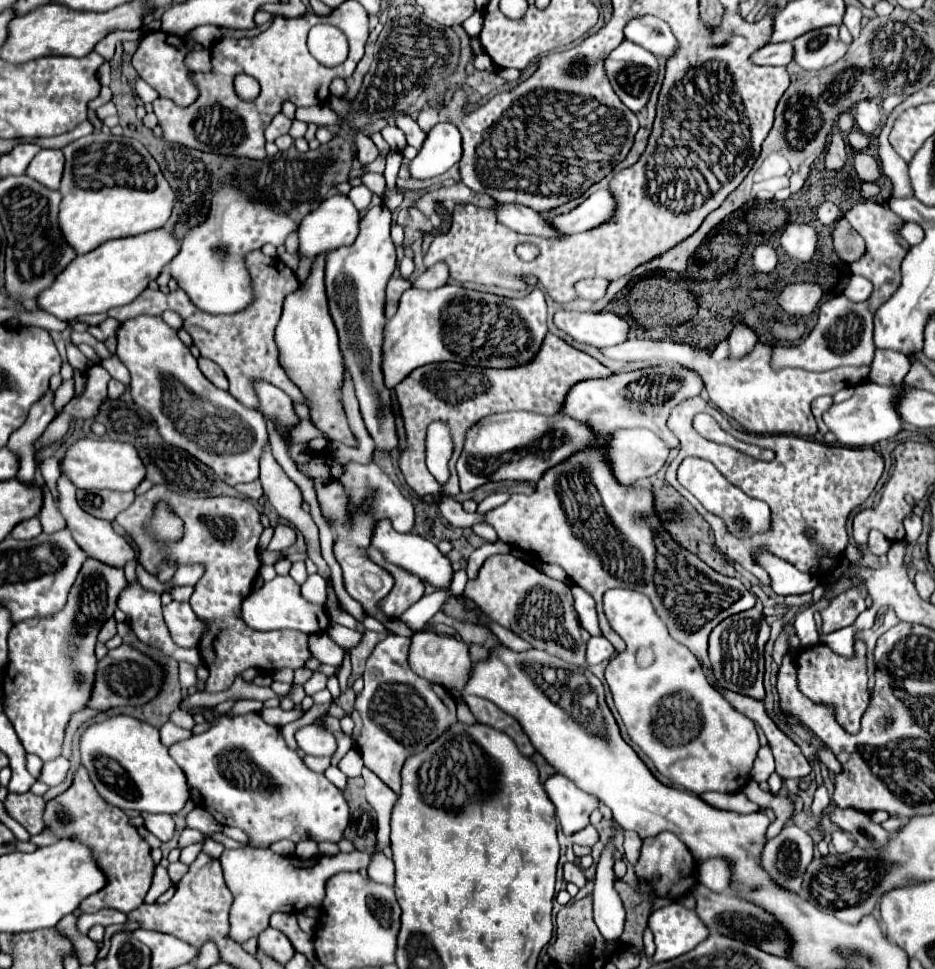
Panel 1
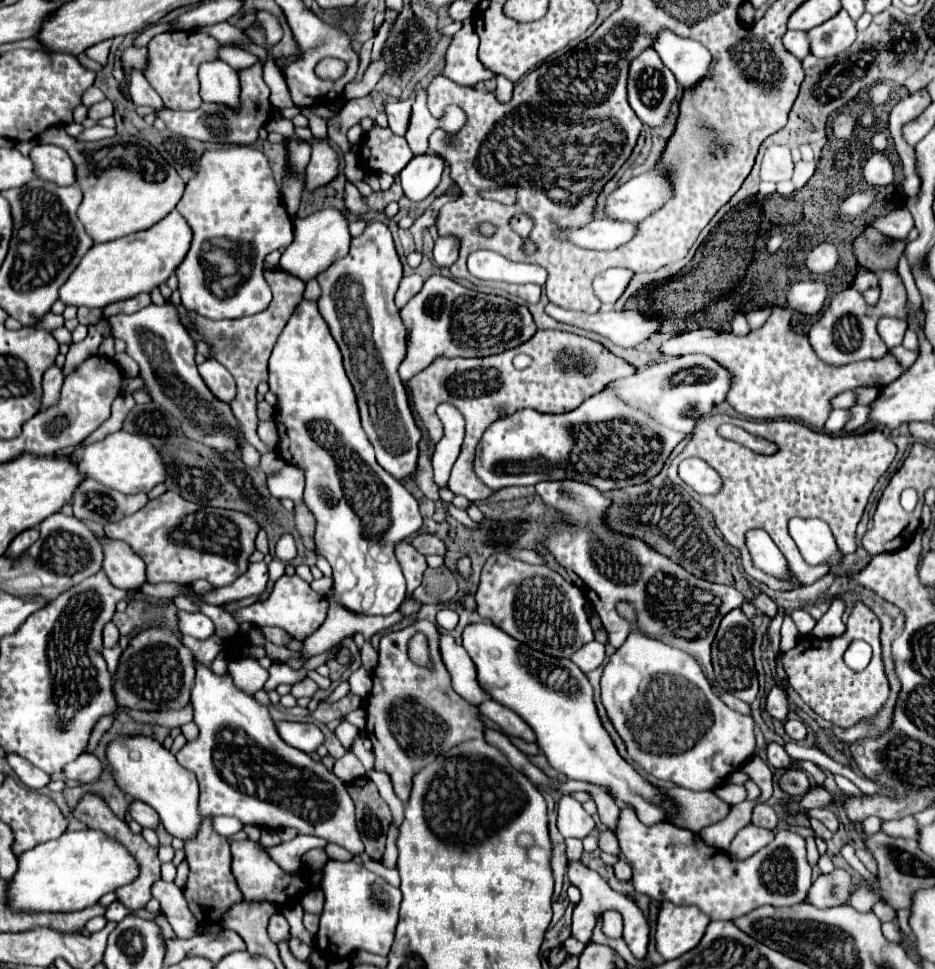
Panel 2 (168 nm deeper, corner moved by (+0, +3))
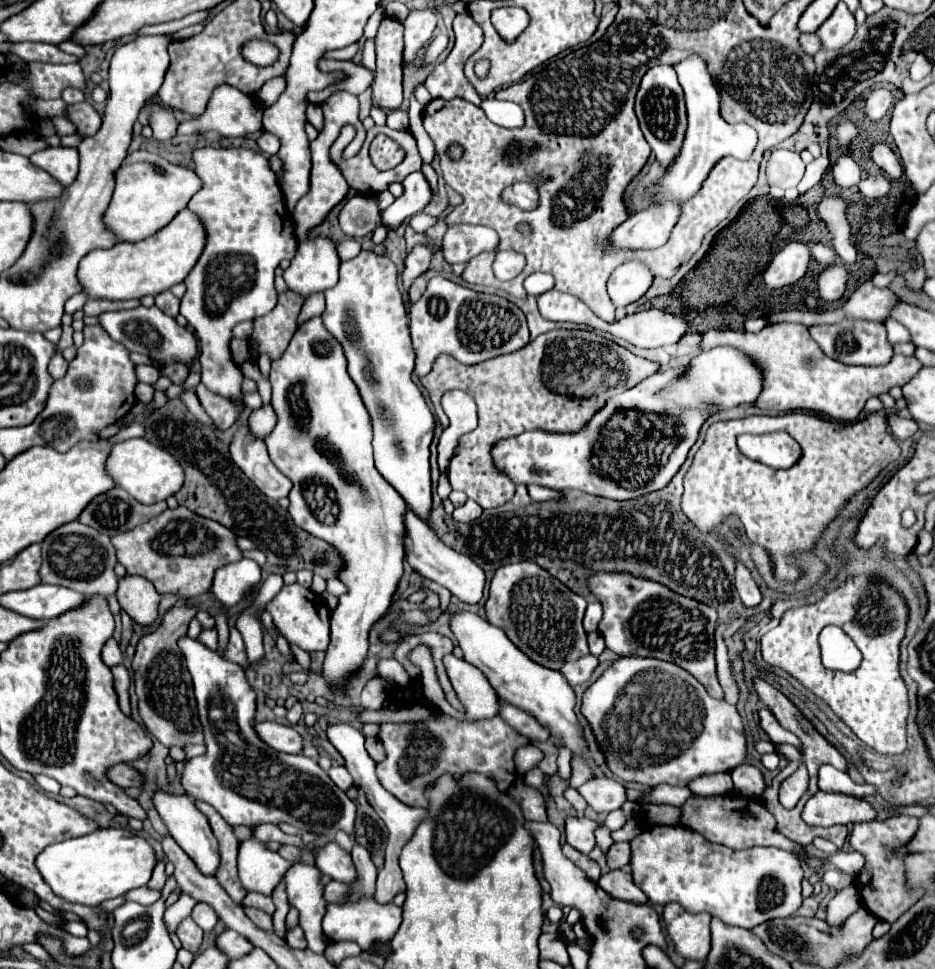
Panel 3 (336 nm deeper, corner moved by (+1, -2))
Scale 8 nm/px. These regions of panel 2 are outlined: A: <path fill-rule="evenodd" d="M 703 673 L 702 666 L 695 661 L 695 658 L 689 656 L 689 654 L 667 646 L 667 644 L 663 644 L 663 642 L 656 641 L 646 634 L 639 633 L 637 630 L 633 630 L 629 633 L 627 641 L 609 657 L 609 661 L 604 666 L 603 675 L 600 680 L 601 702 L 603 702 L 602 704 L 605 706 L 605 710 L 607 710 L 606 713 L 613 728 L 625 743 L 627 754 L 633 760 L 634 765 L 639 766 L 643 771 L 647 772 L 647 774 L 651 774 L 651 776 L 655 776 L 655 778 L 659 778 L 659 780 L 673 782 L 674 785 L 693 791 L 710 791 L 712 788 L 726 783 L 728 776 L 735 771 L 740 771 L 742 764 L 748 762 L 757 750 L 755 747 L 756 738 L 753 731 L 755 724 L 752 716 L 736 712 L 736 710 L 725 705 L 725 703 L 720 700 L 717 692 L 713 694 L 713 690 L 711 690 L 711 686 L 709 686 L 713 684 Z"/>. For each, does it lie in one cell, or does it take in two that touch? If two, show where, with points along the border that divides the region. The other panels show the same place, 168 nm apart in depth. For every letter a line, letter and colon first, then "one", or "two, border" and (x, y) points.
A: one

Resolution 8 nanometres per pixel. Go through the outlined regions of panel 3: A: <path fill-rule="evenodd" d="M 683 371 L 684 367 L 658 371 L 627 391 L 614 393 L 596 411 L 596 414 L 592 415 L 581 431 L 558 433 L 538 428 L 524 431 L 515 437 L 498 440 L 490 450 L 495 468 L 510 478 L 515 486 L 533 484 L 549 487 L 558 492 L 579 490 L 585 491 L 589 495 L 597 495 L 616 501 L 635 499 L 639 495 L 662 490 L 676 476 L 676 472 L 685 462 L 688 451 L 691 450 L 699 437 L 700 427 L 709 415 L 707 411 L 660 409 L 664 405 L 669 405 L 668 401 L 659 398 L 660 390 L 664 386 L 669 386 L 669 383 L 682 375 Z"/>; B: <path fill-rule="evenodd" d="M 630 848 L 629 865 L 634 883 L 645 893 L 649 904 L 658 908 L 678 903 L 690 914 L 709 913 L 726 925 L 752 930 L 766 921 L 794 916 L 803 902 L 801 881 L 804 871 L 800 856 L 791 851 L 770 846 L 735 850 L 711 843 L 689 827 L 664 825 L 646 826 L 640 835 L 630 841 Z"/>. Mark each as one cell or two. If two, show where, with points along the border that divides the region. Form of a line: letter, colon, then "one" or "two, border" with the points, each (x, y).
A: one
B: one

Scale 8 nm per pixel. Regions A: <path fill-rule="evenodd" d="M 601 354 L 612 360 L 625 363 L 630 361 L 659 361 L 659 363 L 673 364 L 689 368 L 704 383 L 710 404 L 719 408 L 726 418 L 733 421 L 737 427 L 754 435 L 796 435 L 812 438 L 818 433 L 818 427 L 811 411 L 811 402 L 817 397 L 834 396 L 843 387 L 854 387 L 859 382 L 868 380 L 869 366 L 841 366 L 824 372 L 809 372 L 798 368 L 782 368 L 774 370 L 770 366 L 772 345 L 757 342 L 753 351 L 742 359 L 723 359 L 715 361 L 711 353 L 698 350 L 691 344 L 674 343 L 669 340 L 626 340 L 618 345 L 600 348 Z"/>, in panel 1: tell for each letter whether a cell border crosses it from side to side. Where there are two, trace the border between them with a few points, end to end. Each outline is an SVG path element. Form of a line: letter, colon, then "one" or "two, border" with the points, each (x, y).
A: one

